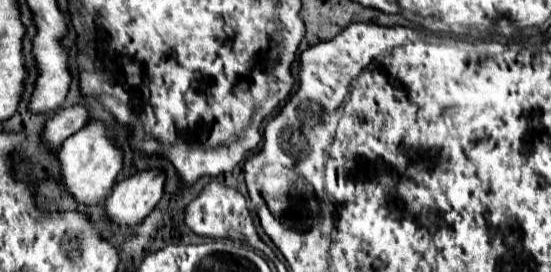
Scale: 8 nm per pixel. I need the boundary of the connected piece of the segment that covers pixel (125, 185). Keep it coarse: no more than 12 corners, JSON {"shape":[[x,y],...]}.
{"shape":[[144,170],[118,182],[106,212],[138,224],[164,194],[166,178]]}

